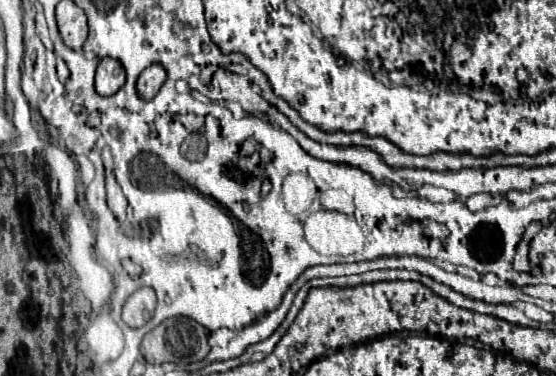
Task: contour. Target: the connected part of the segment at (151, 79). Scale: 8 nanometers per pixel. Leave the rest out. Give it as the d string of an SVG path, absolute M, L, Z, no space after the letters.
M160 64L148 66L148 68L140 74L140 78L138 78L138 84L136 84L138 94L140 94L142 98L146 98L146 100L154 98L154 96L158 94L160 86L164 84L164 80L166 80L166 70L164 70Z

